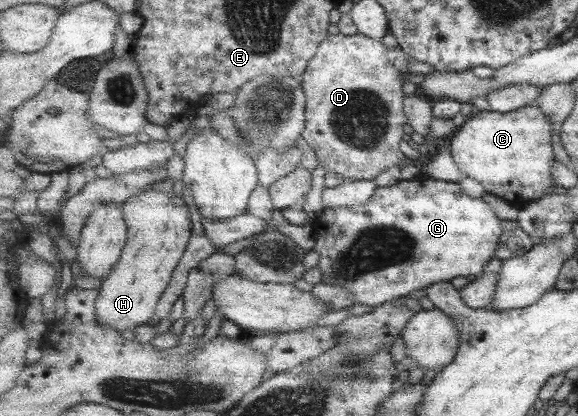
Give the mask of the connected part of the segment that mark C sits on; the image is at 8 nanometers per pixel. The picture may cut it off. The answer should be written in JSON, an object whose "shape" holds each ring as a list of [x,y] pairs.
{"shape":[[[535,104],[511,113],[475,112],[450,142],[465,177],[476,179],[488,193],[509,203],[515,198],[533,202],[555,194],[558,186],[553,177],[557,163],[553,131],[553,120]]]}

